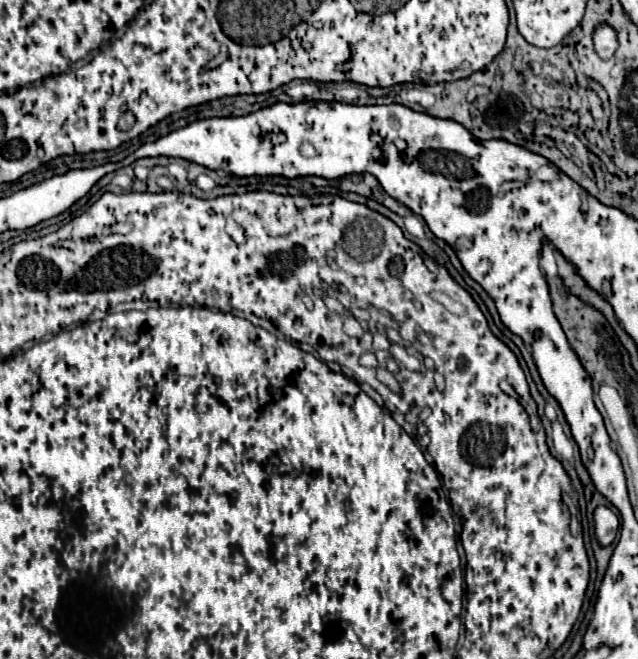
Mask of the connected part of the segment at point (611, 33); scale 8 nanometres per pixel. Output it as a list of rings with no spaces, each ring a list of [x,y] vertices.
[[[600,25],[594,33],[594,49],[600,55],[600,59],[610,59],[616,51],[618,43],[616,43],[616,31],[608,25]]]

